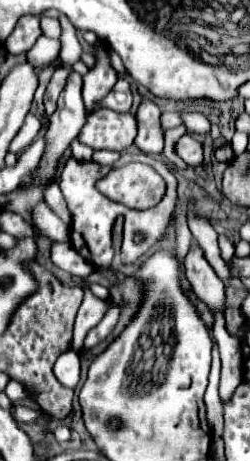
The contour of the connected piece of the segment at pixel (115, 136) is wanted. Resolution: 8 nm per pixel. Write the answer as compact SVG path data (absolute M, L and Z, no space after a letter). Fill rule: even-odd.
M98 108L88 116L88 122L78 134L78 140L92 150L116 150L122 152L132 146L136 138L136 116L132 112L114 112Z

